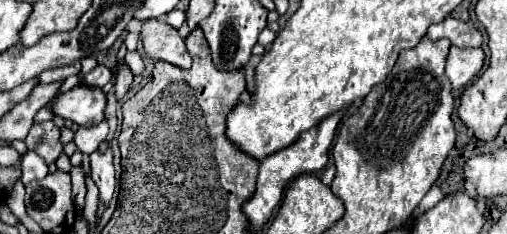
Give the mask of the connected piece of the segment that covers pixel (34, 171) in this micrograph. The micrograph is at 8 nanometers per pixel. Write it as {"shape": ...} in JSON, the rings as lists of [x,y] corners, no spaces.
{"shape":[[[28,150],[22,156],[22,182],[32,182],[38,180],[38,176],[46,176],[46,174],[48,174],[46,160],[42,160],[42,156],[38,156],[36,152]]]}

